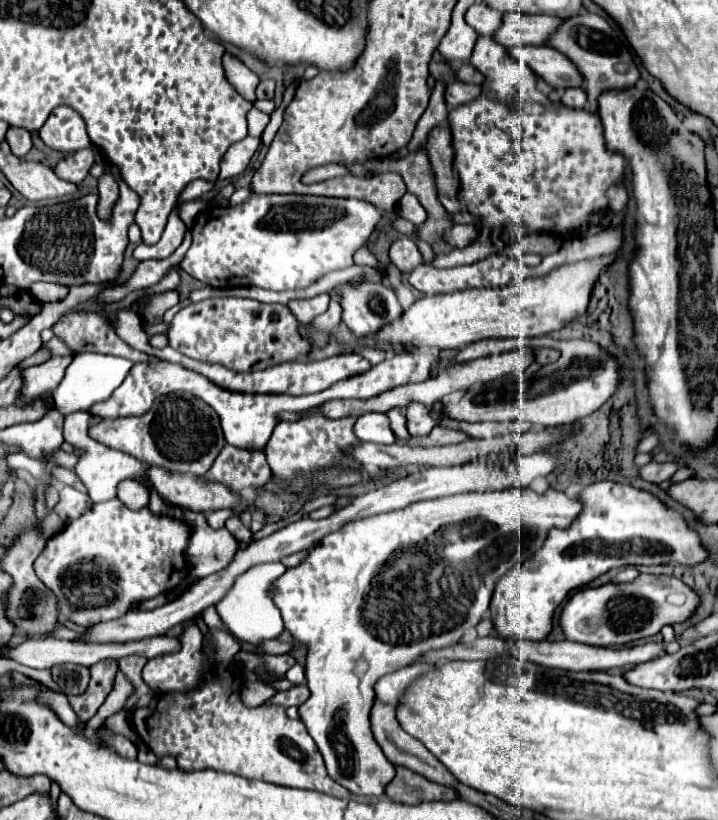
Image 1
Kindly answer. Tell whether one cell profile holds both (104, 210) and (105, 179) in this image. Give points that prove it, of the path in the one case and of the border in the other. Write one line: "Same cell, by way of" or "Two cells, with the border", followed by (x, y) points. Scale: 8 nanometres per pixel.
Same cell, by way of (105, 195)

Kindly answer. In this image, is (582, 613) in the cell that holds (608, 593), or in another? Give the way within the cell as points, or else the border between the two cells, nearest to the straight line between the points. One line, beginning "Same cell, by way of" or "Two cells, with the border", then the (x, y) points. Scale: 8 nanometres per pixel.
Same cell, by way of (594, 601)

